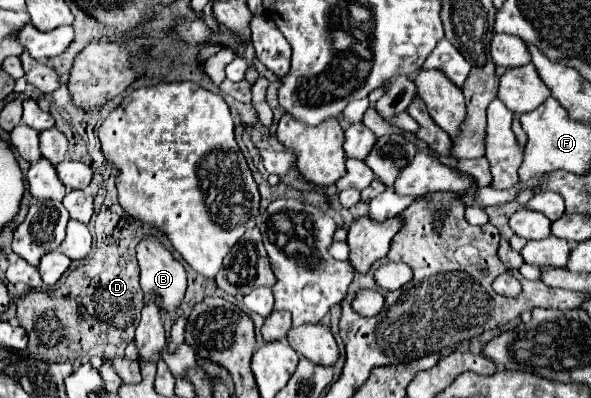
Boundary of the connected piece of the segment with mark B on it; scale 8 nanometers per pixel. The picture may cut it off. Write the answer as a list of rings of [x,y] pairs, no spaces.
[[[144,239],[138,245],[136,257],[138,257],[138,263],[140,263],[140,287],[142,287],[142,293],[144,293],[144,301],[160,305],[162,313],[174,313],[176,307],[182,303],[184,291],[186,291],[184,267],[156,239]]]

